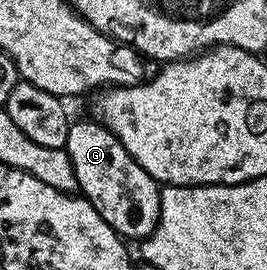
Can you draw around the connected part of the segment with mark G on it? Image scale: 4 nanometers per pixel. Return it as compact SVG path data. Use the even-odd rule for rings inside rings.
M83 119L80 123L72 122L67 134L65 150L69 161L73 161L73 173L78 194L82 198L88 199L93 205L93 209L97 209L97 213L101 213L101 217L105 217L108 225L117 234L122 235L124 240L148 239L153 233L161 213L160 184L156 183L153 177L149 177L149 173L145 173L145 169L141 169L141 165L137 165L137 161L125 149L125 145L121 145L121 141L109 128L104 127L102 122L91 119Z

